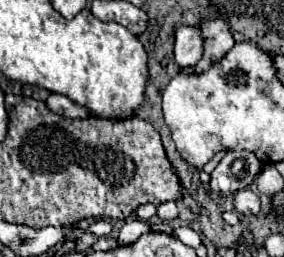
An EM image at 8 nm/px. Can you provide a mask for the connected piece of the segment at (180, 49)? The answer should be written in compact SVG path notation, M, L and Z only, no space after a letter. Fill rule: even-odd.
M182 26L176 30L174 42L174 60L180 68L194 66L202 58L202 38L198 28Z

